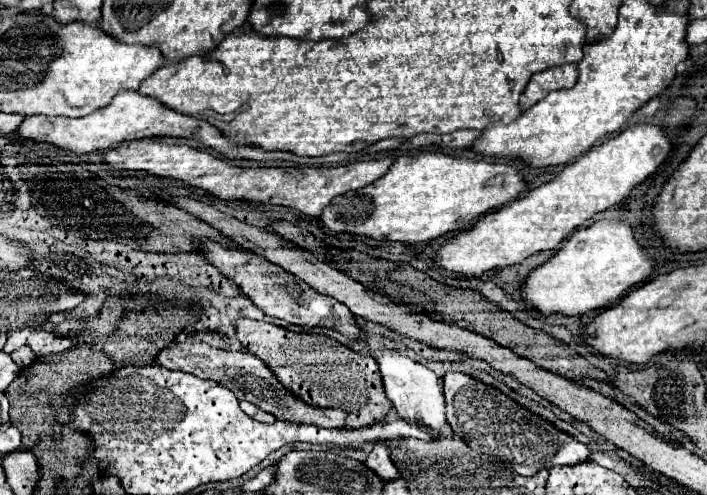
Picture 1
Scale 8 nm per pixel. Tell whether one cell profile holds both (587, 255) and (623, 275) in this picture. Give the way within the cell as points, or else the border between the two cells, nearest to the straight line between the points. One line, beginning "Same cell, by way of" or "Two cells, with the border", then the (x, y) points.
Same cell, by way of (619, 269)

